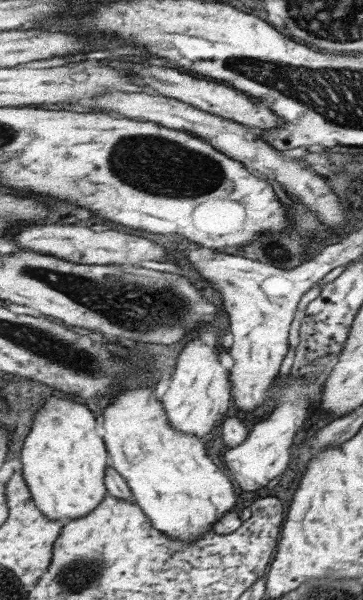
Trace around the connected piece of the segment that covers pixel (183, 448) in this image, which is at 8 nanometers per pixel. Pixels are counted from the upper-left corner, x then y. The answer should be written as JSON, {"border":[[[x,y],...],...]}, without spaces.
{"border":[[[148,381],[138,382],[135,385],[140,385],[138,389],[124,389],[119,395],[120,397],[115,398],[114,402],[110,402],[104,409],[103,413],[103,427],[105,428],[105,444],[107,449],[109,450],[110,455],[110,465],[113,469],[116,469],[118,473],[122,475],[122,477],[126,478],[128,485],[131,487],[132,493],[136,498],[136,503],[138,503],[144,513],[150,517],[150,521],[152,521],[154,527],[162,531],[162,533],[166,533],[166,535],[170,535],[170,537],[174,537],[174,539],[182,539],[182,541],[186,541],[186,543],[194,543],[194,541],[198,541],[198,539],[202,539],[202,537],[206,536],[206,533],[210,533],[213,531],[214,525],[218,523],[226,513],[232,511],[234,507],[236,507],[236,501],[238,501],[238,495],[236,495],[236,489],[234,489],[234,483],[228,479],[229,474],[224,473],[216,463],[210,457],[208,457],[208,453],[206,451],[206,443],[202,443],[200,441],[200,437],[196,437],[196,435],[190,435],[190,433],[182,433],[180,429],[176,429],[172,423],[170,423],[169,414],[166,413],[166,407],[156,399],[156,393],[154,393],[154,383],[148,383]]]}

